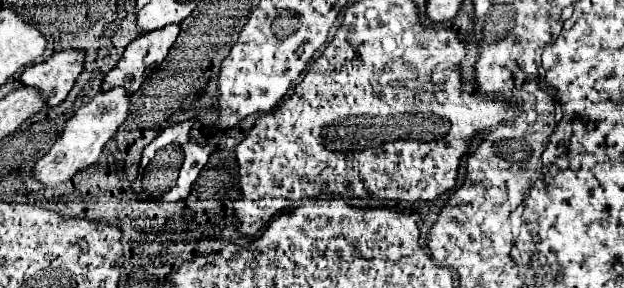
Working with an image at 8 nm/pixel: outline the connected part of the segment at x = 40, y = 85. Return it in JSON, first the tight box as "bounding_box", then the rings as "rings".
{"bounding_box":[20,49,82,107],"rings":[[[70,49],[54,53],[50,59],[28,67],[20,77],[20,83],[24,87],[34,87],[46,101],[46,107],[56,107],[66,99],[80,71],[82,51]]]}

